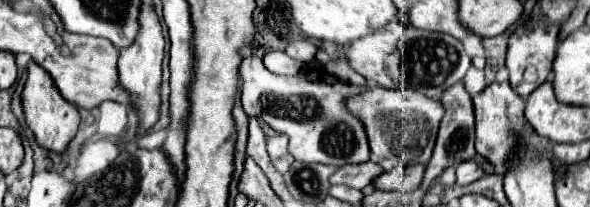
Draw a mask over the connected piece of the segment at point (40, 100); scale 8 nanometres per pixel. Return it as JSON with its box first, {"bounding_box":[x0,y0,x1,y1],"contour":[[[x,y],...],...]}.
{"bounding_box":[22,61,80,153],"contour":[[[34,61],[30,63],[28,79],[26,79],[26,85],[22,91],[22,109],[24,109],[28,129],[34,133],[36,143],[46,151],[62,153],[78,131],[78,125],[80,125],[78,109],[58,93],[56,85],[48,77],[48,73],[42,67],[38,67]]]}

